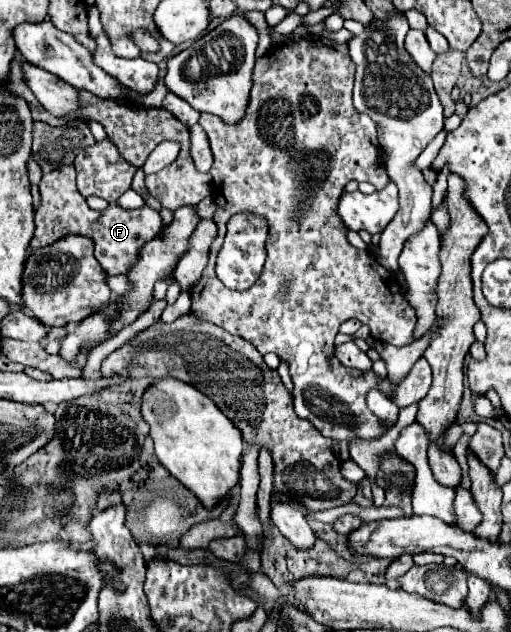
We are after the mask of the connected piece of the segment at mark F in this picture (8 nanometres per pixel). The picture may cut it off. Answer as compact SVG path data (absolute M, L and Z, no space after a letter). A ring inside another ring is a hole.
M62 166L50 174L44 174L39 184L39 192L42 194L42 204L34 212L36 234L30 246L40 248L42 244L50 244L66 234L88 236L94 240L96 260L108 274L126 274L130 262L134 262L134 256L138 254L138 248L146 240L154 238L162 226L160 214L150 206L142 206L138 210L124 210L118 204L112 204L102 212L92 210L76 188L76 170L72 166Z

